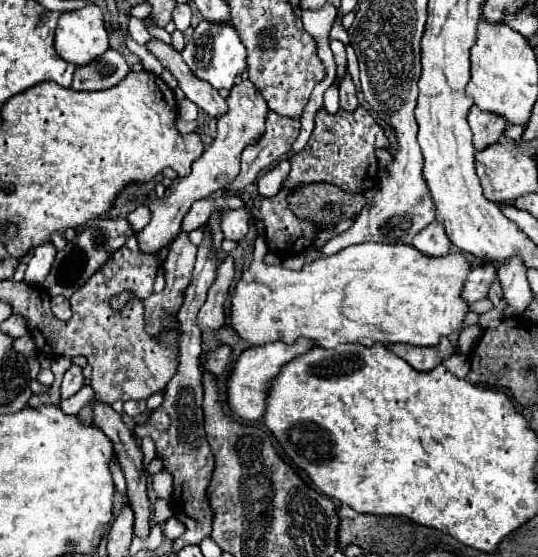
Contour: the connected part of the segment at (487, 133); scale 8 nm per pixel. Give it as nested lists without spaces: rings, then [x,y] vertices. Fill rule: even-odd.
[[[478,106],[470,108],[468,124],[472,128],[474,146],[478,150],[482,150],[482,148],[486,148],[490,144],[496,144],[502,138],[504,130],[506,130],[504,118],[500,118],[498,114],[488,114],[488,112],[480,110]]]

